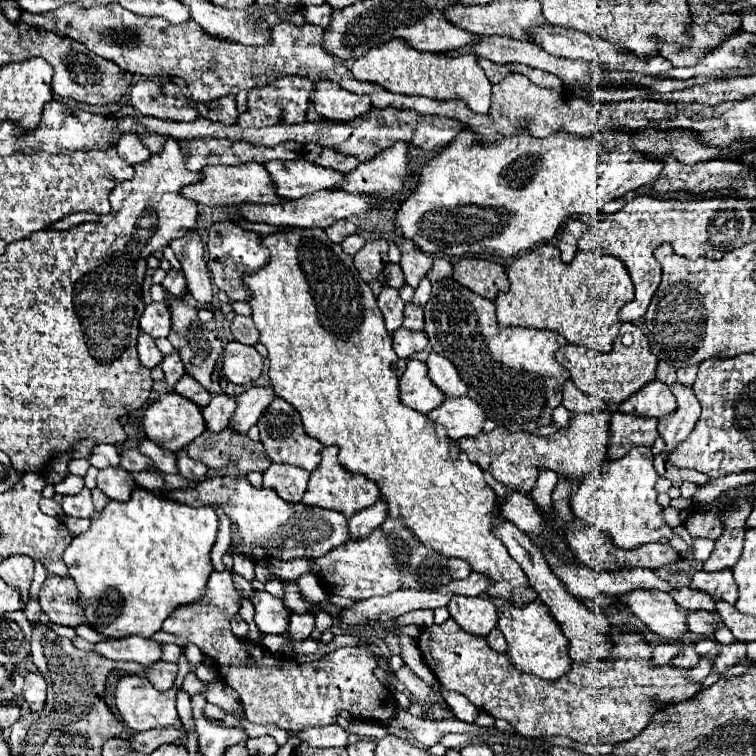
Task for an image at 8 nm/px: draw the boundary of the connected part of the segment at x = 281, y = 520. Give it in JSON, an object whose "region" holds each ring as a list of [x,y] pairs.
{"region":[[[215,477],[207,479],[195,487],[179,489],[167,493],[167,497],[181,501],[185,505],[201,507],[201,505],[223,505],[225,513],[233,523],[237,523],[239,531],[229,551],[237,549],[239,553],[253,555],[255,559],[301,559],[301,557],[321,557],[323,553],[343,545],[349,537],[347,533],[347,517],[339,511],[311,507],[303,503],[289,503],[281,499],[275,489],[257,489],[245,477]]]}

